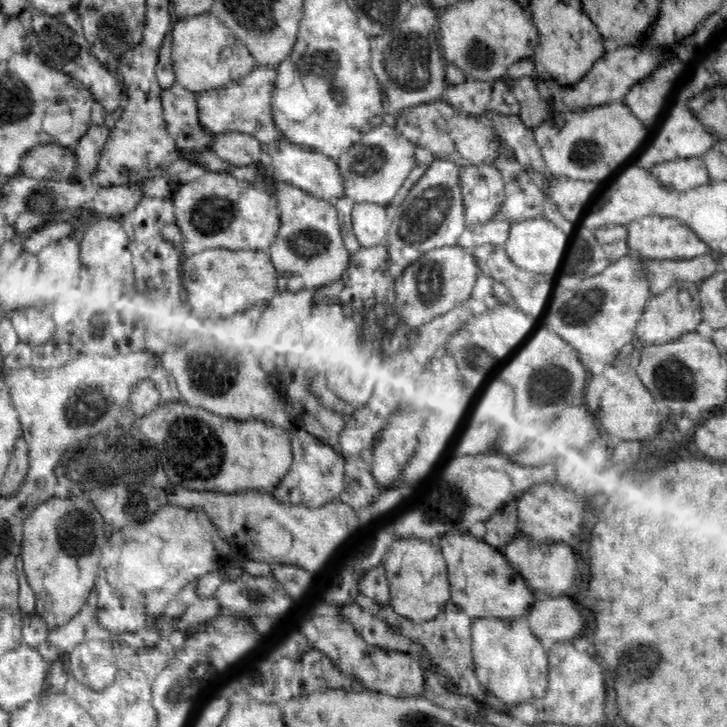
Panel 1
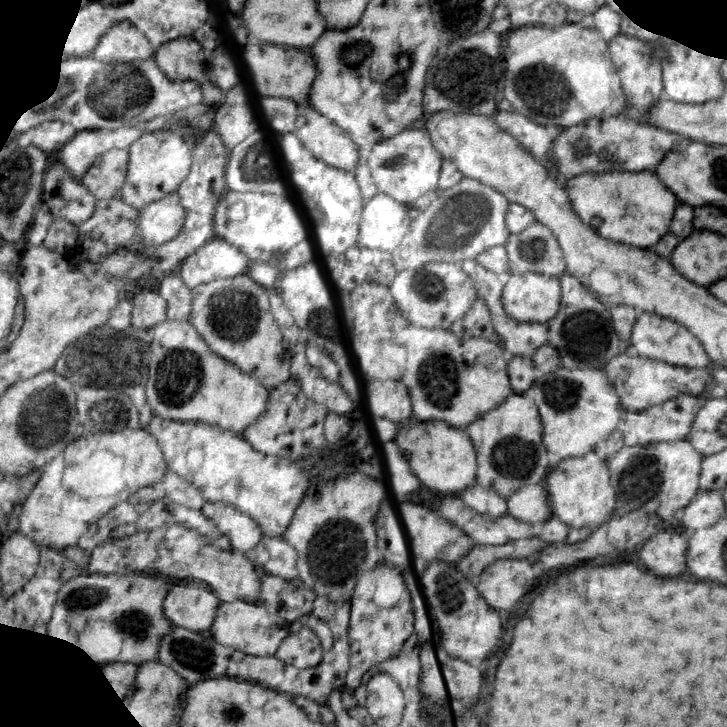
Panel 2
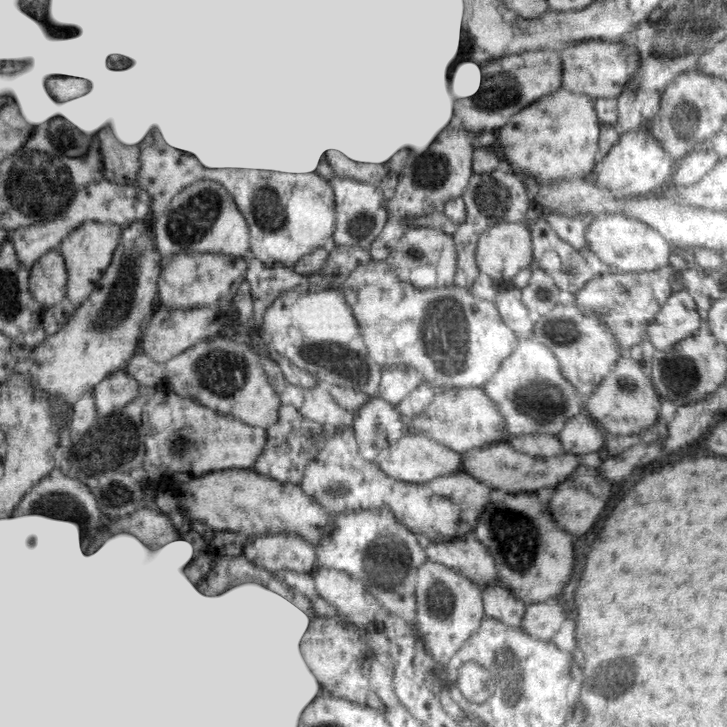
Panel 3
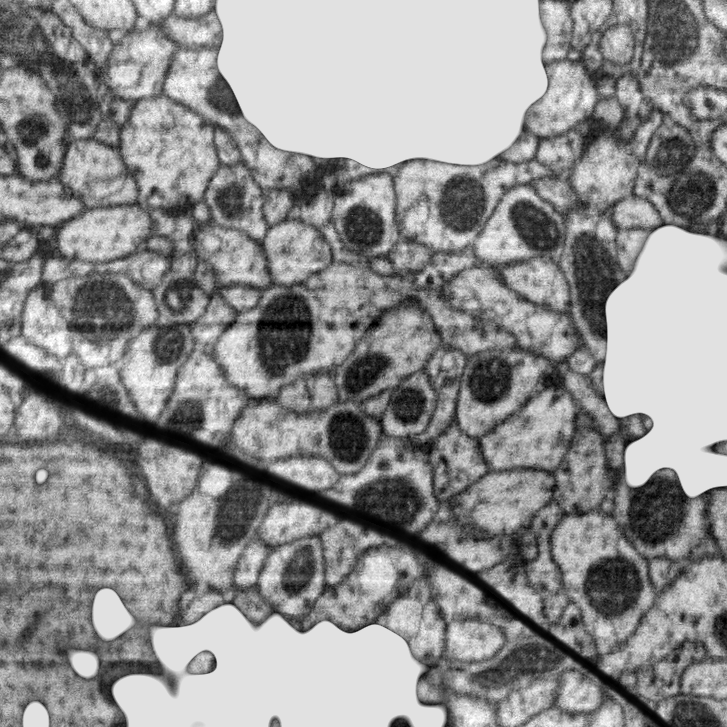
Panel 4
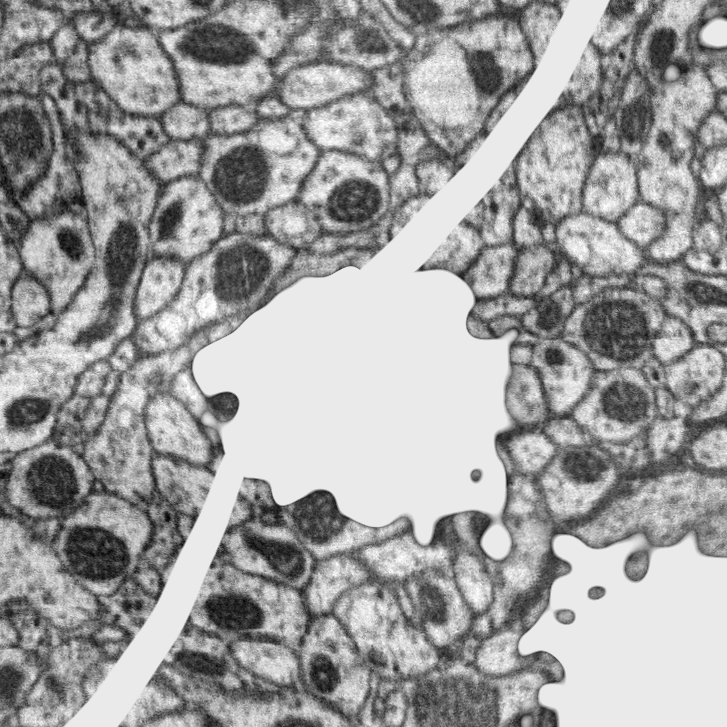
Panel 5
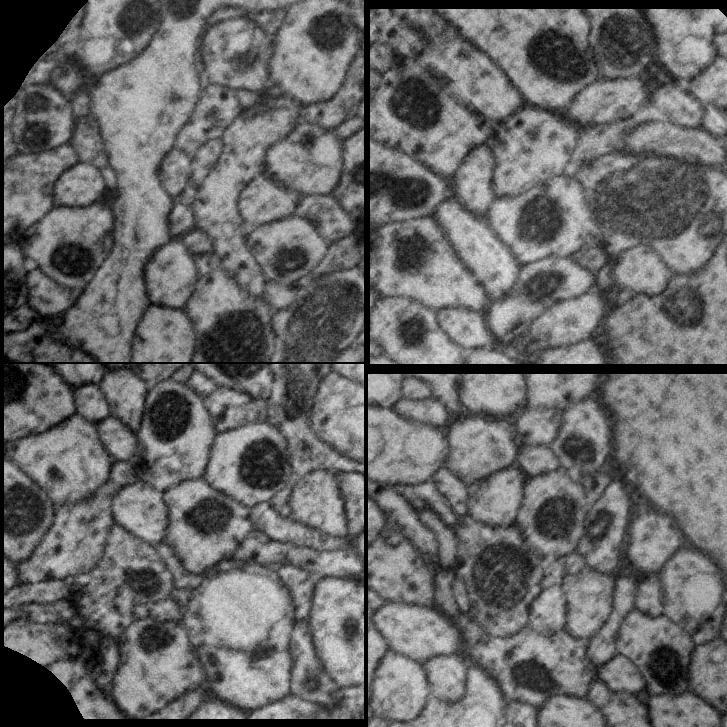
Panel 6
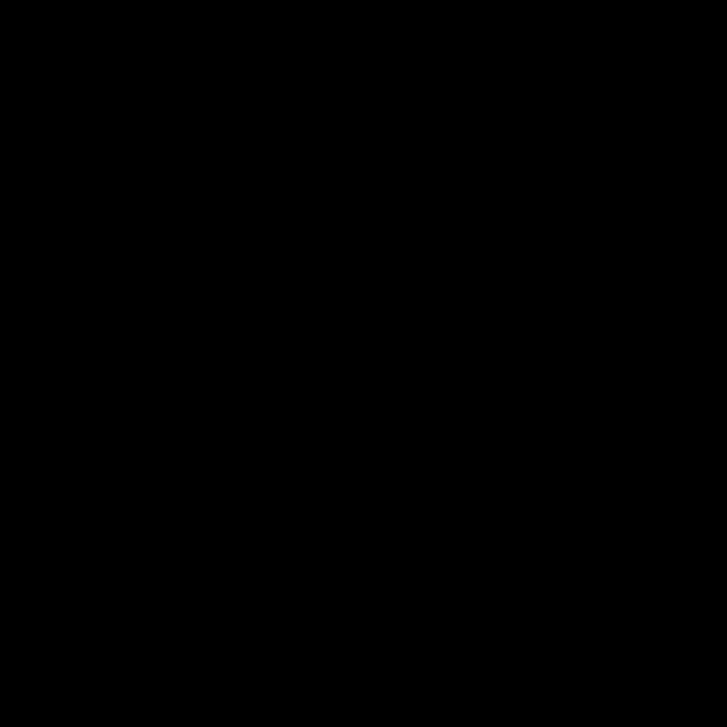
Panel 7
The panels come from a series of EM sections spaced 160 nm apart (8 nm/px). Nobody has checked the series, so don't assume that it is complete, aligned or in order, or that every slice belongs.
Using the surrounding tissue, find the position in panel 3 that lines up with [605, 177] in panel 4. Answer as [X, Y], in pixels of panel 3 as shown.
[126, 167]

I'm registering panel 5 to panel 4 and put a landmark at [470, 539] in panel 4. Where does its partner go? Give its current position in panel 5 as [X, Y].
[260, 551]

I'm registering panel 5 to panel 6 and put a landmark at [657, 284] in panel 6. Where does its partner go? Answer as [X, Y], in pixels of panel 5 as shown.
[510, 653]

